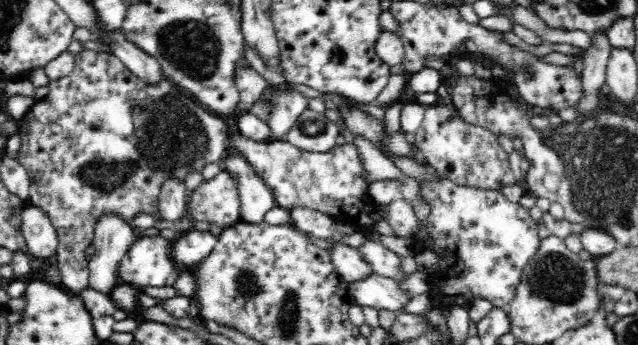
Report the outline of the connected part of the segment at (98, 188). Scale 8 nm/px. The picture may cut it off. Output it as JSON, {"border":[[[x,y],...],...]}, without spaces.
{"border":[[[83,50],[80,53],[76,55],[76,63],[74,65],[74,69],[64,77],[58,78],[57,80],[50,80],[48,87],[48,93],[46,93],[46,96],[44,96],[39,101],[36,101],[33,106],[31,106],[30,111],[26,113],[25,116],[22,116],[17,122],[17,129],[20,134],[20,137],[22,139],[22,146],[21,149],[18,152],[18,161],[20,164],[23,165],[23,167],[26,169],[26,172],[29,174],[30,177],[30,200],[33,201],[35,205],[38,205],[45,213],[46,216],[52,221],[52,224],[54,225],[54,228],[56,229],[56,232],[58,232],[58,245],[57,250],[55,251],[55,255],[57,256],[57,264],[61,273],[61,277],[63,280],[63,284],[68,288],[68,290],[72,292],[78,292],[82,290],[86,290],[89,288],[88,279],[89,279],[89,261],[91,258],[88,258],[88,247],[90,247],[90,244],[94,241],[94,232],[96,225],[100,222],[100,219],[105,216],[110,216],[111,213],[114,213],[114,216],[120,218],[122,222],[131,225],[133,223],[134,219],[138,217],[139,215],[150,215],[154,216],[156,213],[159,213],[159,201],[160,201],[160,195],[163,191],[163,188],[165,187],[165,184],[170,180],[178,180],[178,182],[182,182],[184,184],[186,182],[186,179],[188,179],[188,176],[190,173],[199,173],[202,174],[204,169],[208,167],[208,165],[212,164],[221,164],[222,160],[228,155],[229,152],[229,144],[230,144],[230,128],[227,123],[227,119],[221,119],[219,115],[216,115],[215,113],[212,113],[209,111],[204,105],[202,105],[196,96],[192,94],[192,92],[188,91],[188,89],[178,86],[178,84],[172,82],[168,77],[162,76],[157,82],[146,82],[144,78],[140,78],[140,76],[136,76],[136,74],[132,73],[130,69],[128,69],[120,59],[118,59],[118,56],[115,56],[112,53],[102,53],[102,52],[94,52],[93,50]]]}

